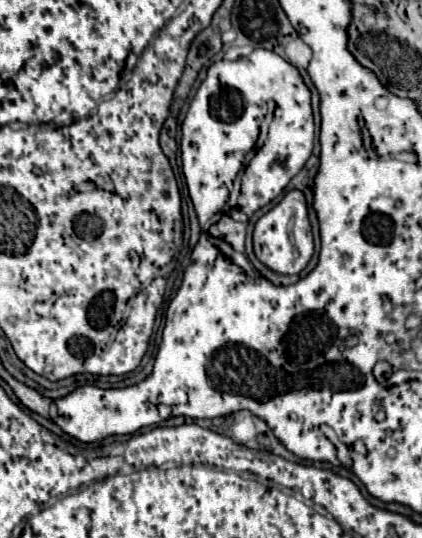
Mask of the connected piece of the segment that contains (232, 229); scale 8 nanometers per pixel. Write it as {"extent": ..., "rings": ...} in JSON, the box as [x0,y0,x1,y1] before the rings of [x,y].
{"extent":[209,214,247,252],"rings":[[[224,214],[220,220],[209,229],[213,237],[222,238],[239,252],[244,252],[247,222],[236,222],[229,215]]]}

